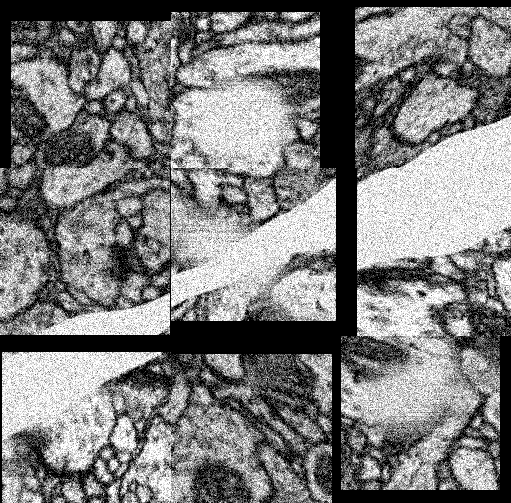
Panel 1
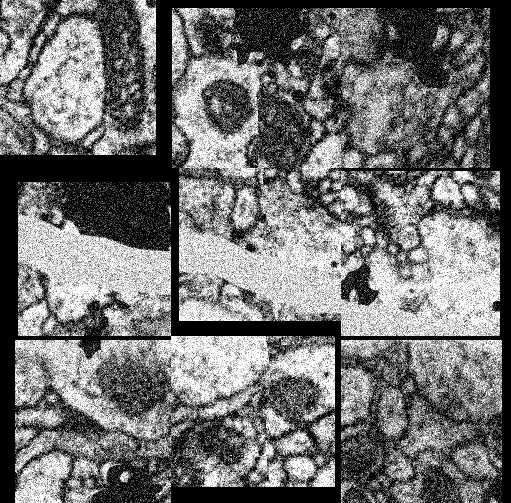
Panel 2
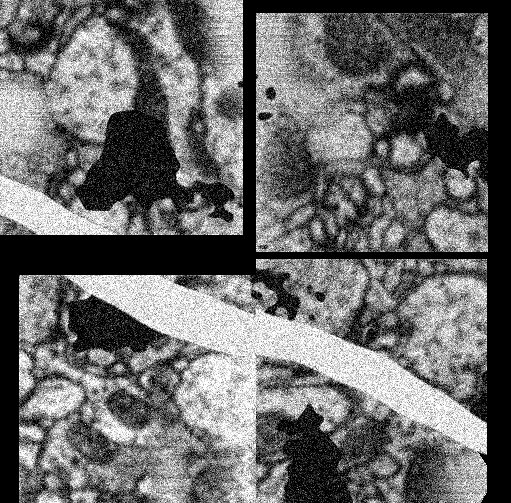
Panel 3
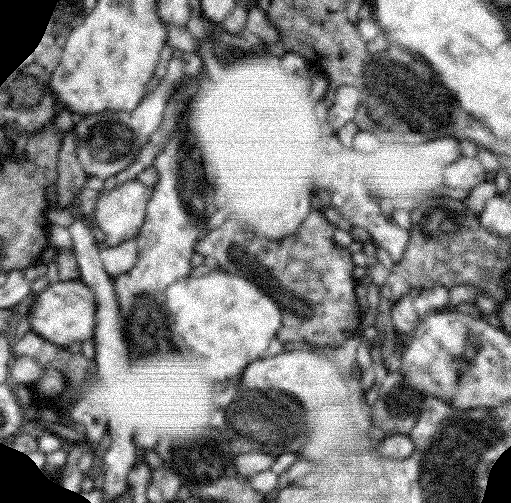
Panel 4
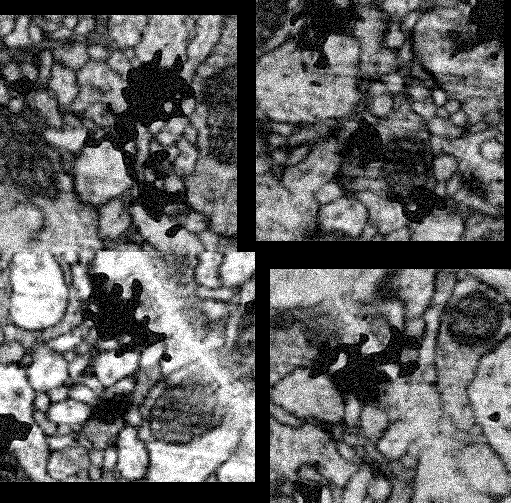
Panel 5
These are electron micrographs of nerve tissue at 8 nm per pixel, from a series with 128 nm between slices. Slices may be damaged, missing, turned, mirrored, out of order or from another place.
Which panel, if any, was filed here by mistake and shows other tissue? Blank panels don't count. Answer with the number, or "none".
none

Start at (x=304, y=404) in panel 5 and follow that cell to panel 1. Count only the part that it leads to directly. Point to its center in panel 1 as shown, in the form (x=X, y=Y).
(x=304, y=188)

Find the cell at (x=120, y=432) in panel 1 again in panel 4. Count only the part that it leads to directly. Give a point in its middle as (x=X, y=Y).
(x=497, y=215)

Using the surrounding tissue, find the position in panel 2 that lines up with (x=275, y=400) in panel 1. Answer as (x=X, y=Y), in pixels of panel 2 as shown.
(x=300, y=115)

